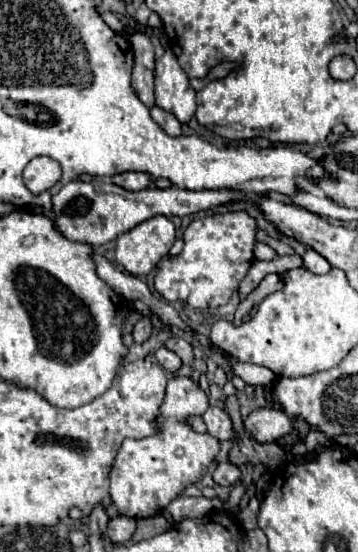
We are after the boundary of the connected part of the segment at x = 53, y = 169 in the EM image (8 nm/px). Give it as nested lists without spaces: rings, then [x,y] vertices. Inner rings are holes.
[[[36,156],[24,168],[24,184],[32,194],[50,190],[62,176],[62,168],[48,156]]]

